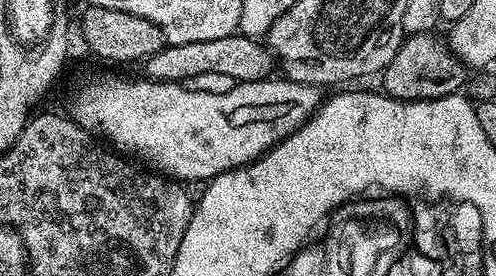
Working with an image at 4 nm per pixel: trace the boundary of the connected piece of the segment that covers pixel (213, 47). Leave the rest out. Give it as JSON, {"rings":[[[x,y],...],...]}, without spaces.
{"rings":[[[236,31],[233,33],[230,33],[229,35],[225,35],[224,37],[221,37],[219,39],[209,39],[208,41],[202,41],[201,43],[185,43],[184,45],[167,45],[162,49],[161,52],[153,54],[153,56],[146,58],[145,66],[147,65],[147,73],[146,76],[150,78],[150,80],[153,81],[177,81],[180,83],[186,82],[188,79],[186,77],[199,77],[202,75],[202,73],[220,73],[223,77],[235,77],[231,78],[234,79],[236,82],[240,81],[261,81],[267,78],[270,78],[272,76],[271,73],[271,67],[273,63],[275,63],[273,54],[268,48],[266,44],[262,40],[254,41],[251,37],[242,37],[242,32]]]}

